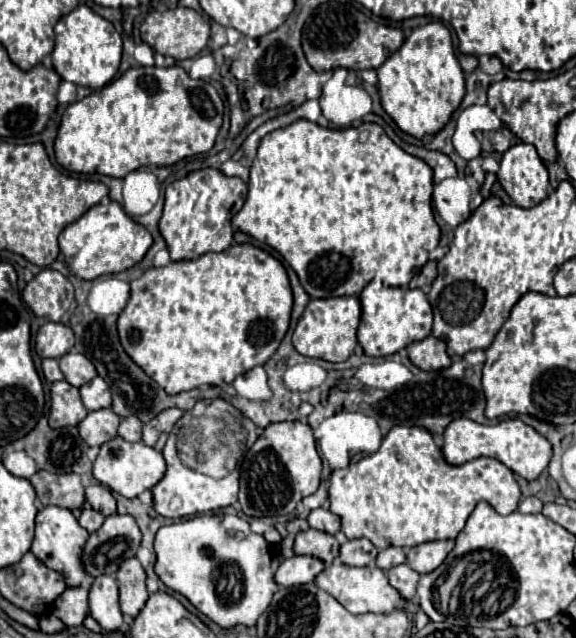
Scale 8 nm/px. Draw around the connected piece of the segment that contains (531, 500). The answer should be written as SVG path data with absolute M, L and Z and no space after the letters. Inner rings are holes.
M526 497L518 505L520 513L540 513L542 511L542 501L538 497Z

